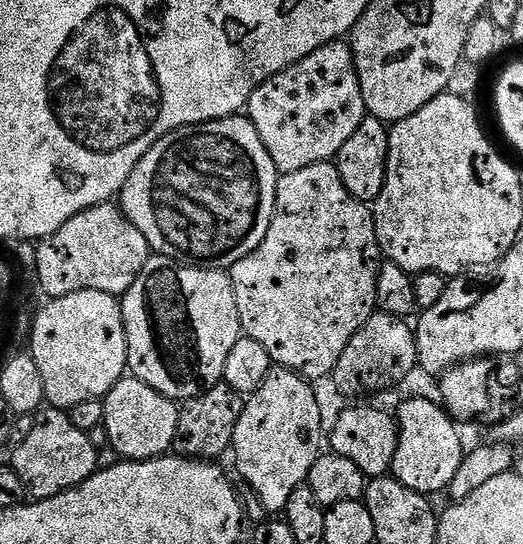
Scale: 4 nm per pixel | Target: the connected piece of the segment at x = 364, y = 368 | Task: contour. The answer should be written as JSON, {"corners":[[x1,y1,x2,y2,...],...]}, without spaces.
{"corners":[[377,311,348,341,331,376,340,393,352,399,359,395,367,397,375,392,396,388,412,369,417,368,417,334,414,326,404,317]]}

